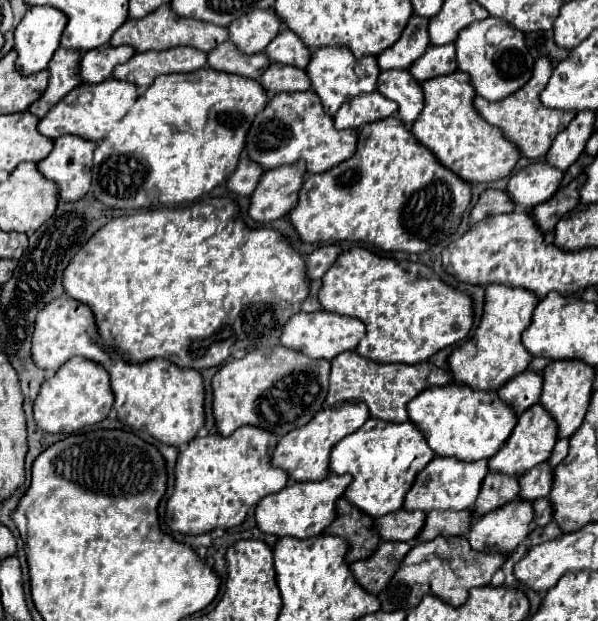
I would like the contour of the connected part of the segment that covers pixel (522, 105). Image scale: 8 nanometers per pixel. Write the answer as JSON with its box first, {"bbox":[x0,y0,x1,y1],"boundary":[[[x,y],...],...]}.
{"bbox":[474,57,576,159],"boundary":[[[538,57],[534,63],[534,75],[532,79],[518,89],[518,93],[512,93],[510,97],[502,99],[502,101],[488,101],[484,97],[476,97],[474,105],[478,109],[478,113],[490,123],[496,125],[504,131],[504,135],[518,145],[518,149],[522,151],[522,155],[538,159],[544,157],[554,141],[554,137],[568,127],[568,123],[576,117],[574,111],[562,111],[562,109],[548,109],[542,105],[540,101],[540,93],[546,87],[548,79],[552,75],[552,59],[550,57]]]}

